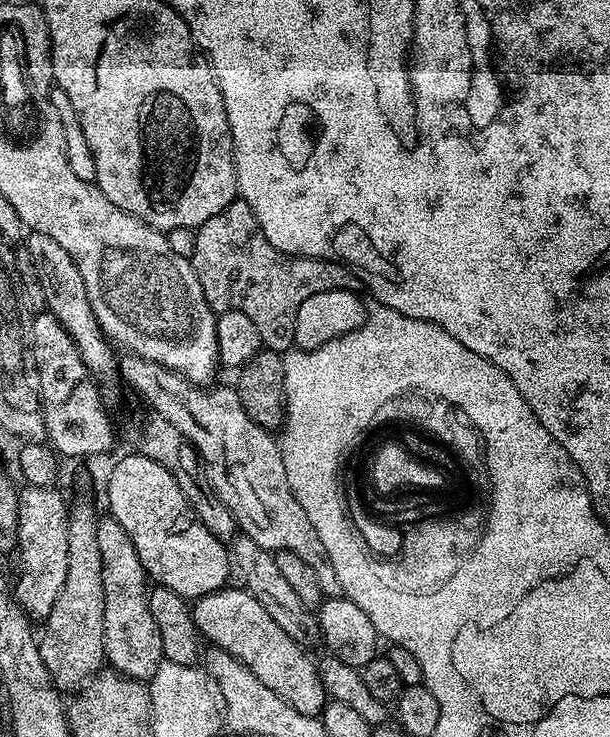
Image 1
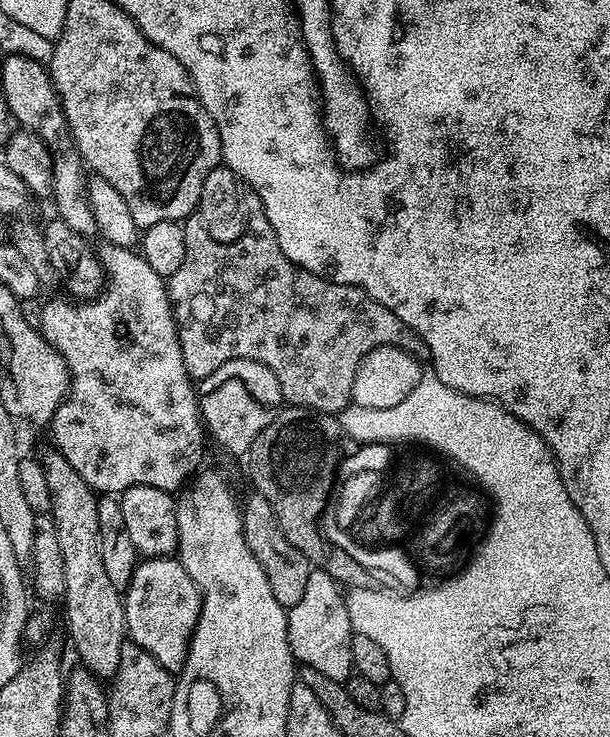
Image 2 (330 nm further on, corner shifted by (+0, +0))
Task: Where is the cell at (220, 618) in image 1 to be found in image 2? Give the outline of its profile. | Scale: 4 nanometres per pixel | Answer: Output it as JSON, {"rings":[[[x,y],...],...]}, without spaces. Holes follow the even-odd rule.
{"rings":[[[153,556],[139,561],[123,593],[124,627],[131,643],[149,652],[168,672],[178,674],[200,617],[200,592],[179,559]]]}

